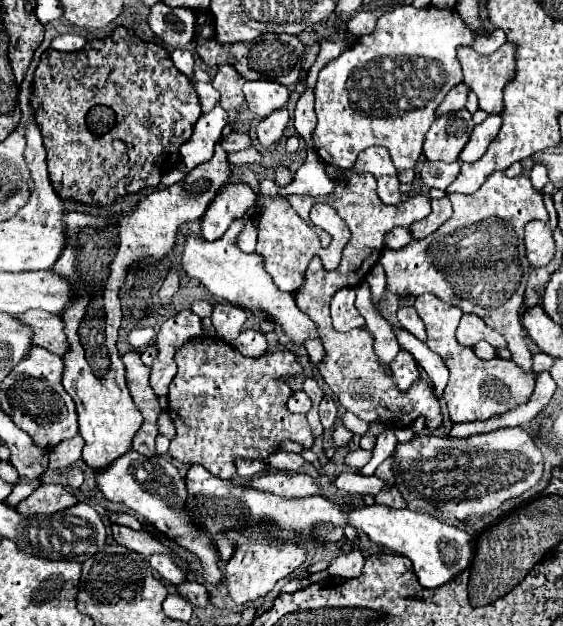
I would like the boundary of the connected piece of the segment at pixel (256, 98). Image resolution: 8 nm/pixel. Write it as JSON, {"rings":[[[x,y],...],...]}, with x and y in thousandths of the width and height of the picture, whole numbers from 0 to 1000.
{"rings":[[[458,126],[458,129],[437,129],[433,133],[433,152],[437,152],[440,174],[451,184],[472,187],[483,177],[501,174],[508,168],[515,145],[490,129]]]}

